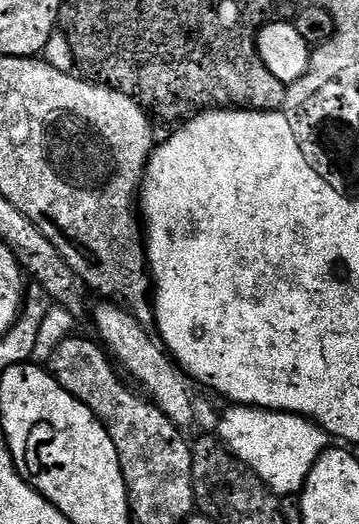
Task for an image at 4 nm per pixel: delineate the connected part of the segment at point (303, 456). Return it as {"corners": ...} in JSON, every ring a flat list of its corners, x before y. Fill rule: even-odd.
{"corners":[[237,405,227,406,227,411,223,413,218,421,218,432,216,438,223,447,228,448,234,456,268,489,279,497,294,497,305,488,310,474,320,457,331,446,331,436,326,434,324,428,318,423,313,423,310,419,305,419,302,415,293,415,287,411,265,411,263,407,239,407]]}

